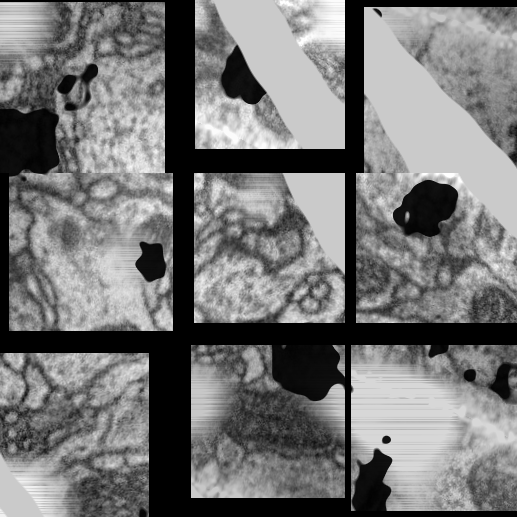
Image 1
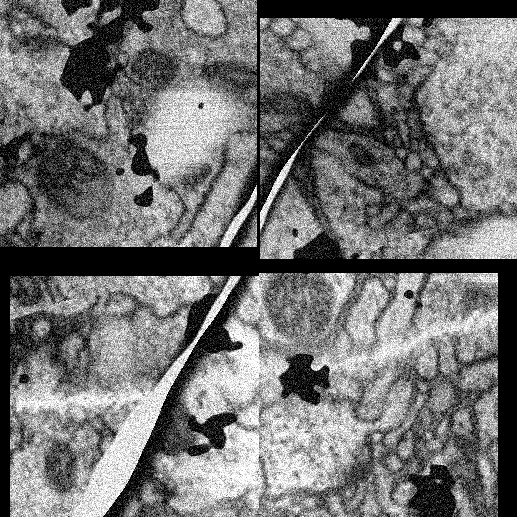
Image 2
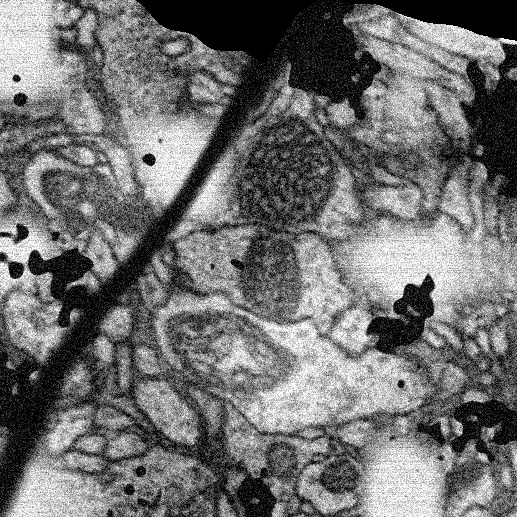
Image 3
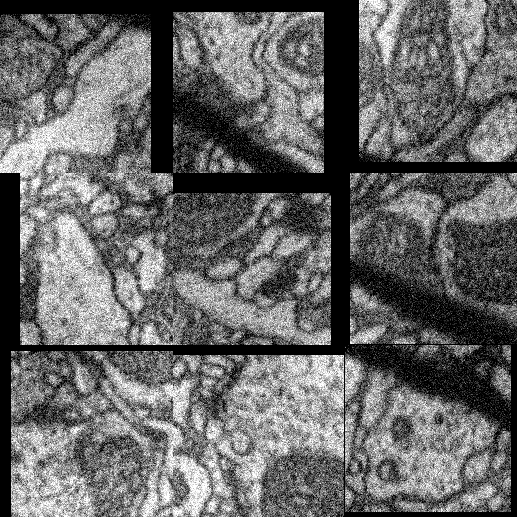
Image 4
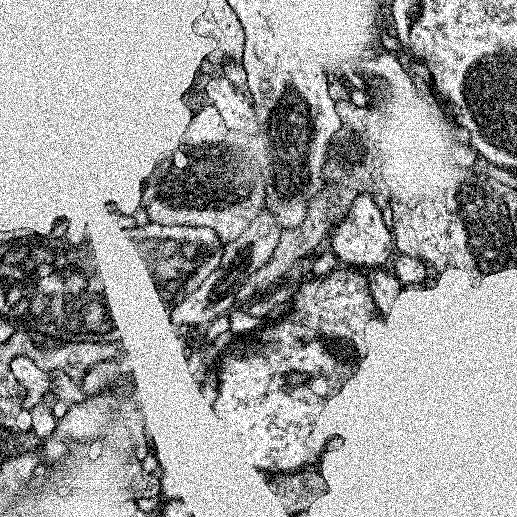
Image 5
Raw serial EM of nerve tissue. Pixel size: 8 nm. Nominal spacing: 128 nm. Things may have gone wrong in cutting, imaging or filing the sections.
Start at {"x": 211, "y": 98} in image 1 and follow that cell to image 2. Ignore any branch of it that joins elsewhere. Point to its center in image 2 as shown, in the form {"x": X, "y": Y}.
{"x": 43, "y": 86}

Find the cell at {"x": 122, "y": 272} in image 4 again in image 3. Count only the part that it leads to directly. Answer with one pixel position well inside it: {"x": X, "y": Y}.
{"x": 358, "y": 433}

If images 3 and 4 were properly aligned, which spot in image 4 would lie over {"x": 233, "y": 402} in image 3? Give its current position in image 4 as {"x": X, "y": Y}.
{"x": 471, "y": 74}

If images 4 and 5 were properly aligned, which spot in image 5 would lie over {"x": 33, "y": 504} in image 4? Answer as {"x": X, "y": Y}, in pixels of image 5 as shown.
{"x": 418, "y": 246}

